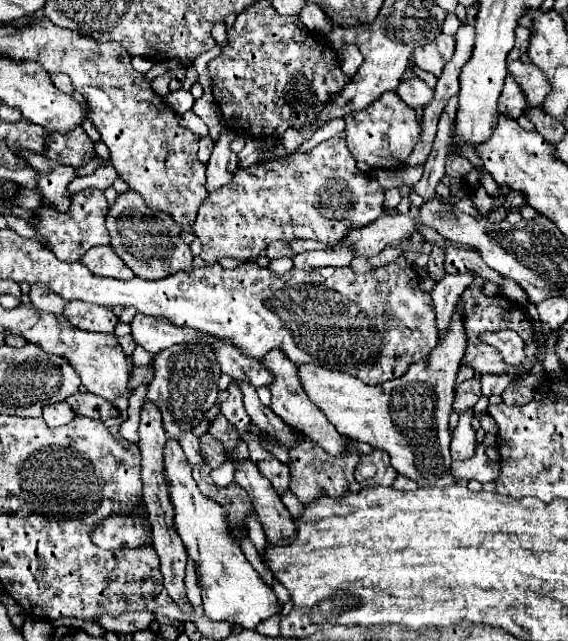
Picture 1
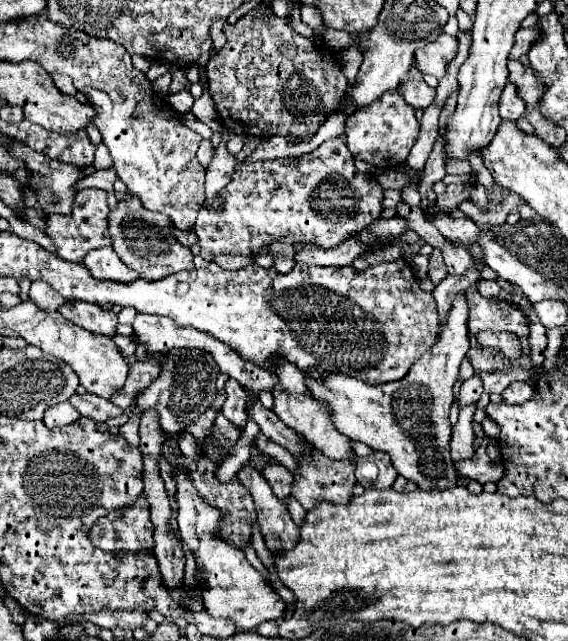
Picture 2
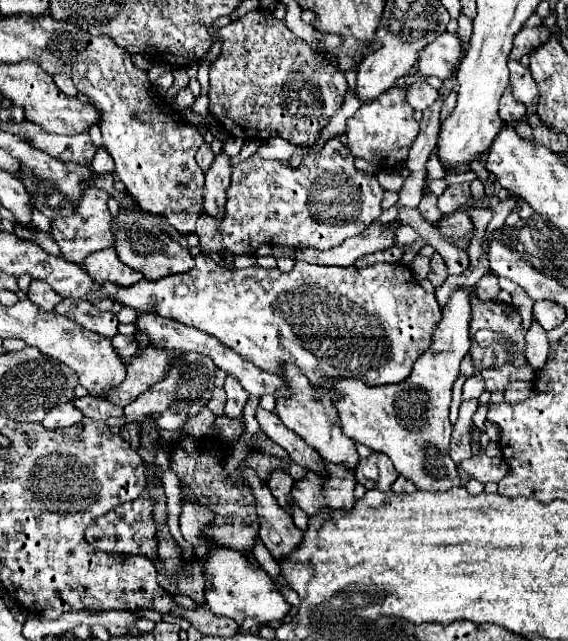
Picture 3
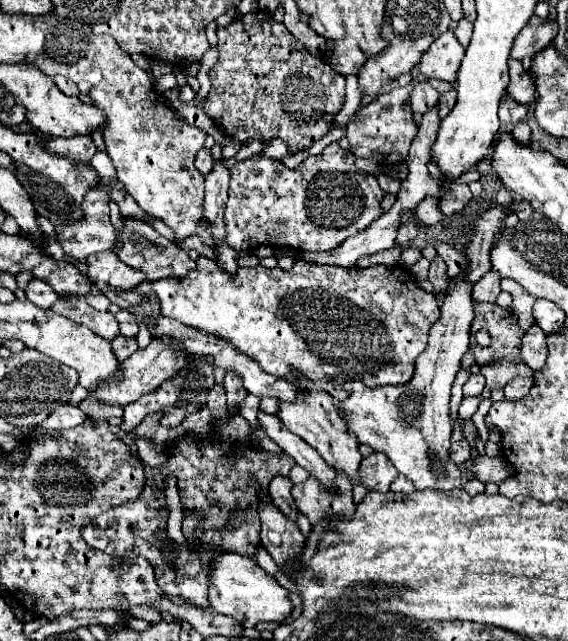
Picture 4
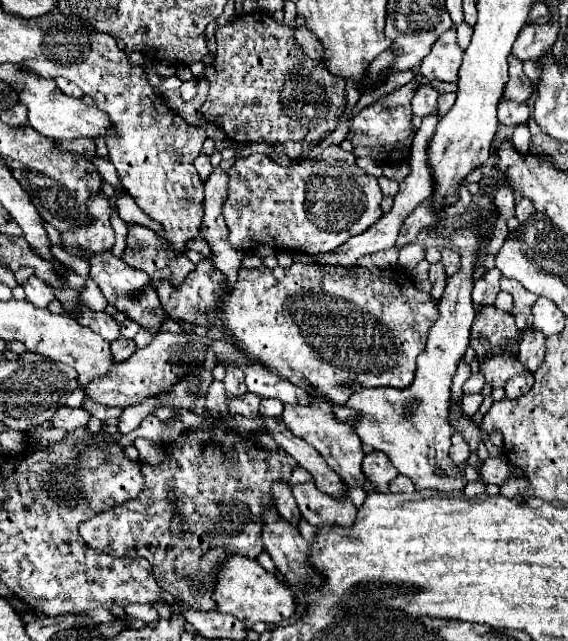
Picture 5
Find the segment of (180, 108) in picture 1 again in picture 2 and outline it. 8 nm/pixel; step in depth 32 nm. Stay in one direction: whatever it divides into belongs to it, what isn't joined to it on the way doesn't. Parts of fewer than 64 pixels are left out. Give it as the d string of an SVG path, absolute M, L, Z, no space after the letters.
M180 90L180 92L168 96L168 104L170 104L178 114L184 114L184 112L188 112L188 110L192 108L194 98L192 98L192 94L190 94L188 90Z

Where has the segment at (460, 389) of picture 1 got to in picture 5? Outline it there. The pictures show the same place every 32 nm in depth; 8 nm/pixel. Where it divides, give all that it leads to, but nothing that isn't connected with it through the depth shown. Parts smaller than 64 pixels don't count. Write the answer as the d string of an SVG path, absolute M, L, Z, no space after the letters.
M474 372L474 374L466 380L466 384L464 384L464 396L482 392L482 386L484 386L484 376L482 376L480 372Z

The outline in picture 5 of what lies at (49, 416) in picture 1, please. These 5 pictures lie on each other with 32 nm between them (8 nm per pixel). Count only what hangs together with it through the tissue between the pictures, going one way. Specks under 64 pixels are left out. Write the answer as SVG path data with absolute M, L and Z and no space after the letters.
M58 406L54 416L44 422L44 428L64 428L64 430L74 430L78 426L86 426L90 420L90 414L82 408L68 408L68 406Z

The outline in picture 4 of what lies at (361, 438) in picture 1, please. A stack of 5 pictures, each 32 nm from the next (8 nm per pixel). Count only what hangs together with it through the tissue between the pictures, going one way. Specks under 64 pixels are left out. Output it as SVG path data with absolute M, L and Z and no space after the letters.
M456 282L450 286L446 300L440 304L440 320L432 326L428 348L418 356L414 366L414 376L406 384L398 386L376 386L368 388L360 380L348 380L342 384L342 388L348 394L344 402L338 402L338 408L342 410L342 420L346 422L346 432L356 436L360 444L370 446L376 452L386 454L394 468L404 474L408 480L414 482L416 490L432 488L432 490L452 490L462 486L462 474L460 468L450 460L450 434L452 434L452 420L450 420L450 388L452 382L460 370L460 360L470 348L470 322L472 322L472 284L468 282Z

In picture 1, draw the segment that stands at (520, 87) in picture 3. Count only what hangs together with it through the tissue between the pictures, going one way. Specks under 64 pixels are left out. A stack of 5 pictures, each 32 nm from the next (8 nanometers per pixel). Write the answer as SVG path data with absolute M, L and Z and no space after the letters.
M520 60L510 62L508 72L522 86L524 96L532 106L538 106L538 104L542 106L546 96L552 92L552 84L544 76L544 72L540 68L536 68L536 64L532 64L532 62L526 62L526 64Z

